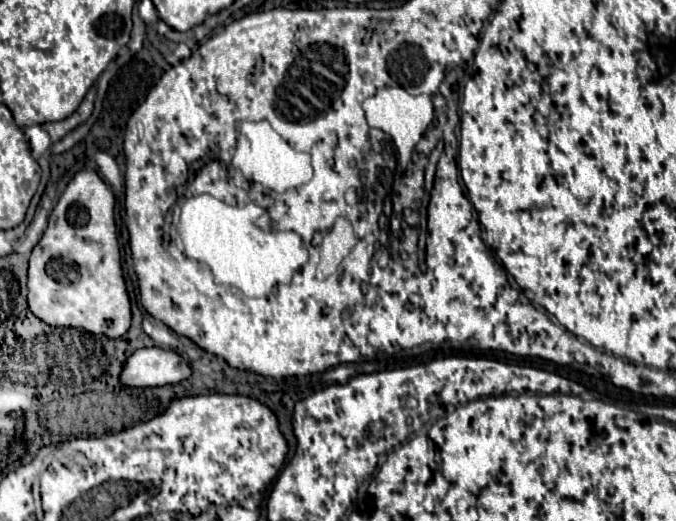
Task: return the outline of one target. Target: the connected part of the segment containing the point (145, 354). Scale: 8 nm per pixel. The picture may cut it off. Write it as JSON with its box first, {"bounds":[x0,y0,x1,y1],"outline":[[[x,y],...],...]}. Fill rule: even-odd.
{"bounds":[121,348,191,386],"outline":[[[141,348],[125,362],[121,382],[127,386],[165,386],[177,384],[191,376],[191,366],[175,350]]]}

